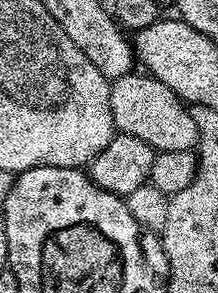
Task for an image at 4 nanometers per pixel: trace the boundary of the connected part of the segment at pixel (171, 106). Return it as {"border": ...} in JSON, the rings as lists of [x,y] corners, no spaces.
{"border":[[[132,70],[110,81],[109,106],[116,133],[133,134],[133,138],[141,138],[156,152],[194,149],[199,142],[199,127],[193,122],[188,105],[156,76],[138,76],[137,72]]]}

